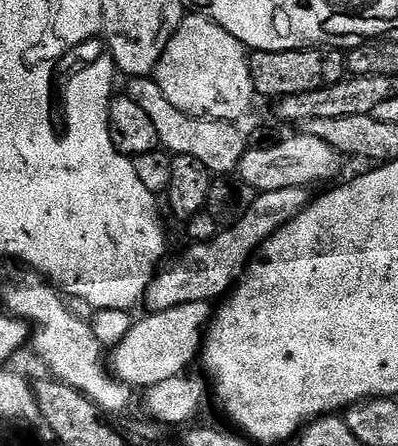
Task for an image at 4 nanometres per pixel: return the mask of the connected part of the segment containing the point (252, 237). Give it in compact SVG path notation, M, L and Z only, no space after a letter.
M289 187L255 194L252 209L248 209L248 213L244 213L244 217L240 217L234 227L219 230L218 236L206 243L191 242L190 248L171 267L163 266L155 274L146 290L145 310L153 313L176 309L176 305L189 303L213 304L229 295L238 280L245 275L246 266L263 241L272 237L272 233L279 231L286 223L292 222L306 208L311 198L311 192L305 187Z

